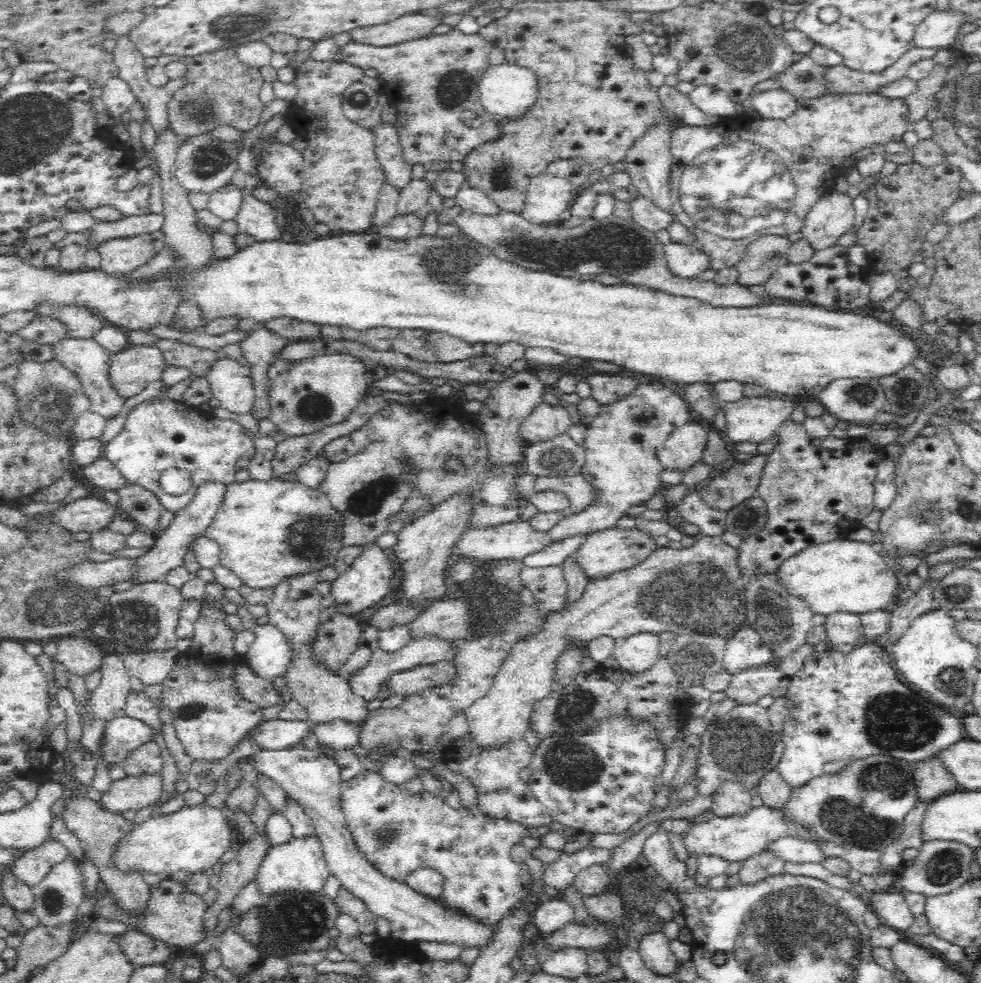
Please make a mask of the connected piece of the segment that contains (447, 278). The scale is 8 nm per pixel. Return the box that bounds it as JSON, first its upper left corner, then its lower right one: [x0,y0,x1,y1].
[193,233,919,400]

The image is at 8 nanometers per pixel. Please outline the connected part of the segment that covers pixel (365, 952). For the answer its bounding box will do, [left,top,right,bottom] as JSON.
[334,913,378,966]

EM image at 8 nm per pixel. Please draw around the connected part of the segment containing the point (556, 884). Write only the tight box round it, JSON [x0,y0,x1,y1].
[542,847,610,890]

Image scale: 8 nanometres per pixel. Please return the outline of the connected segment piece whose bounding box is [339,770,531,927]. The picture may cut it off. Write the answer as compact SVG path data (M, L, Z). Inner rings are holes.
M365 770L349 782L341 785L340 809L346 820L348 831L363 858L378 872L396 882L405 882L405 878L420 868L438 869L445 878L444 898L454 908L463 909L466 915L477 922L490 926L497 924L510 915L523 899L530 898L529 869L525 864L515 864L510 850L524 838L529 838L530 827L508 819L498 819L490 812L482 811L478 804L470 808L452 808L446 804L442 794L426 792L398 793L398 785L382 780L378 773Z

